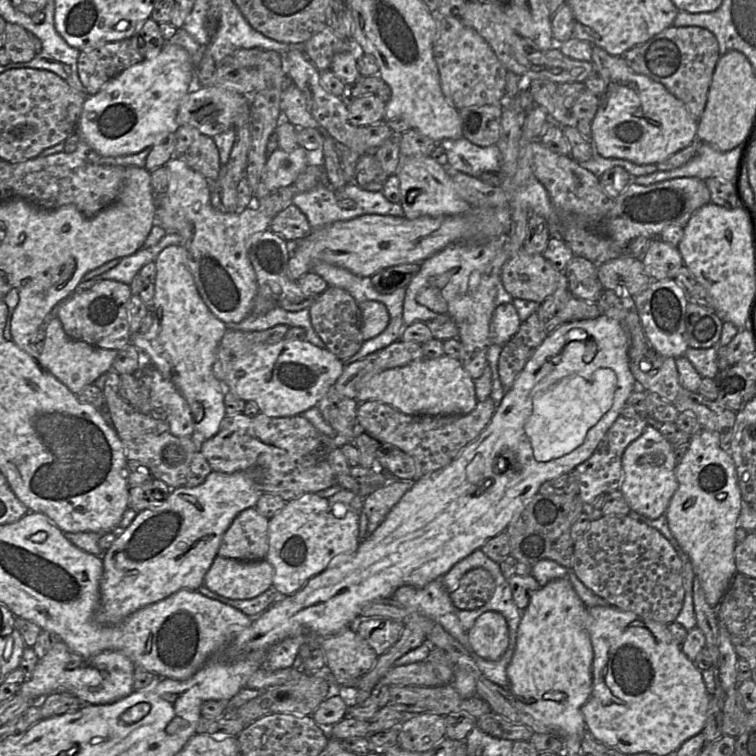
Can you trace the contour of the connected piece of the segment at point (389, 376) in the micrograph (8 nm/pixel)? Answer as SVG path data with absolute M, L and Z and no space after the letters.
M446 354L382 371L364 385L356 400L359 403L368 400L380 401L407 415L432 416L466 415L473 411L478 403L473 378L460 360Z

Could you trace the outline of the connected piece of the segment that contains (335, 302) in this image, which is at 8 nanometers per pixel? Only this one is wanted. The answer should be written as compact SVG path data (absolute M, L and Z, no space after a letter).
M329 286L310 306L311 323L326 349L345 361L356 354L364 342L361 332L360 304L346 290Z

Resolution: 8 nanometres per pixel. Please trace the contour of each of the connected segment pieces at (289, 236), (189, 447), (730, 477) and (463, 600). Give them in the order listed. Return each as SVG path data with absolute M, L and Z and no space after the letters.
M293 204L273 219L269 229L287 242L297 242L313 231L305 214Z
M120 395L114 400L105 400L105 409L109 412L112 427L120 437L126 457L147 466L154 478L162 480L171 489L185 486L190 476L190 464L198 451L190 437L177 437L167 431L163 424L132 407Z
M701 429L693 435L685 456L676 465L678 489L666 510L668 526L688 556L708 604L716 608L737 574L735 532L742 497L736 469L728 449L723 449L717 434Z
M474 568L460 579L458 588L450 593L450 598L457 609L470 611L485 605L494 590L492 575L484 568Z

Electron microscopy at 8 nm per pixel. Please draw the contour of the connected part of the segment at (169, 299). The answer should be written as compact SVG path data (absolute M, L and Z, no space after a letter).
M183 246L166 247L156 258L155 266L153 324L145 334L137 334L133 344L185 397L194 422L197 408L202 407L203 417L195 422L194 428L206 440L219 432L226 416L225 385L215 377L213 365L221 339L229 328L202 300L187 266Z

